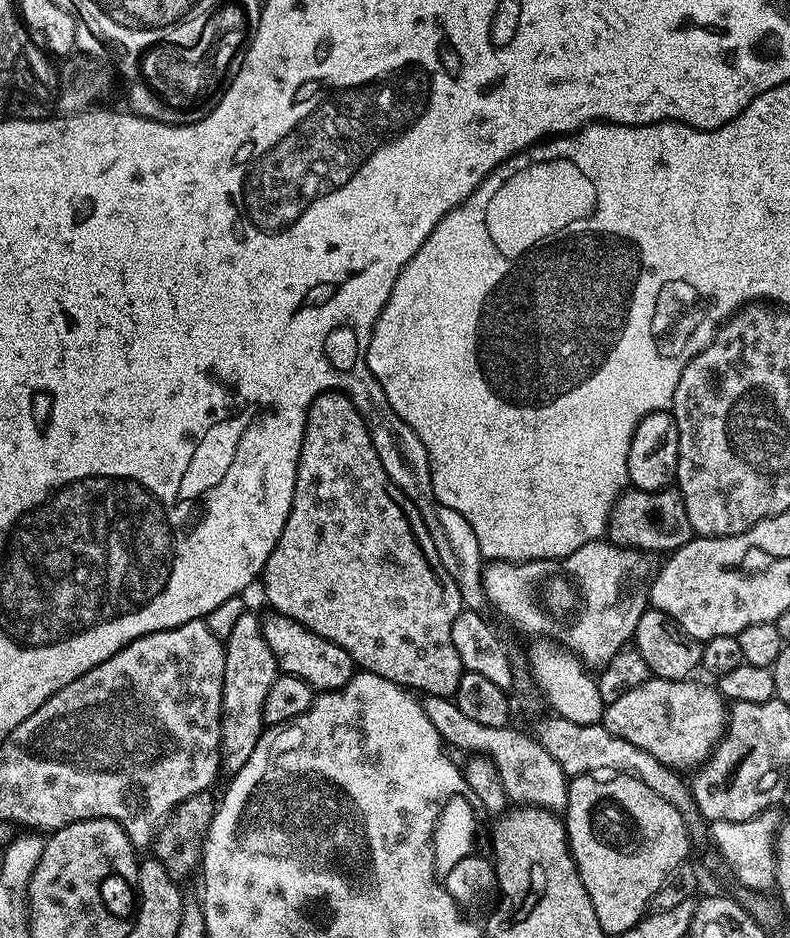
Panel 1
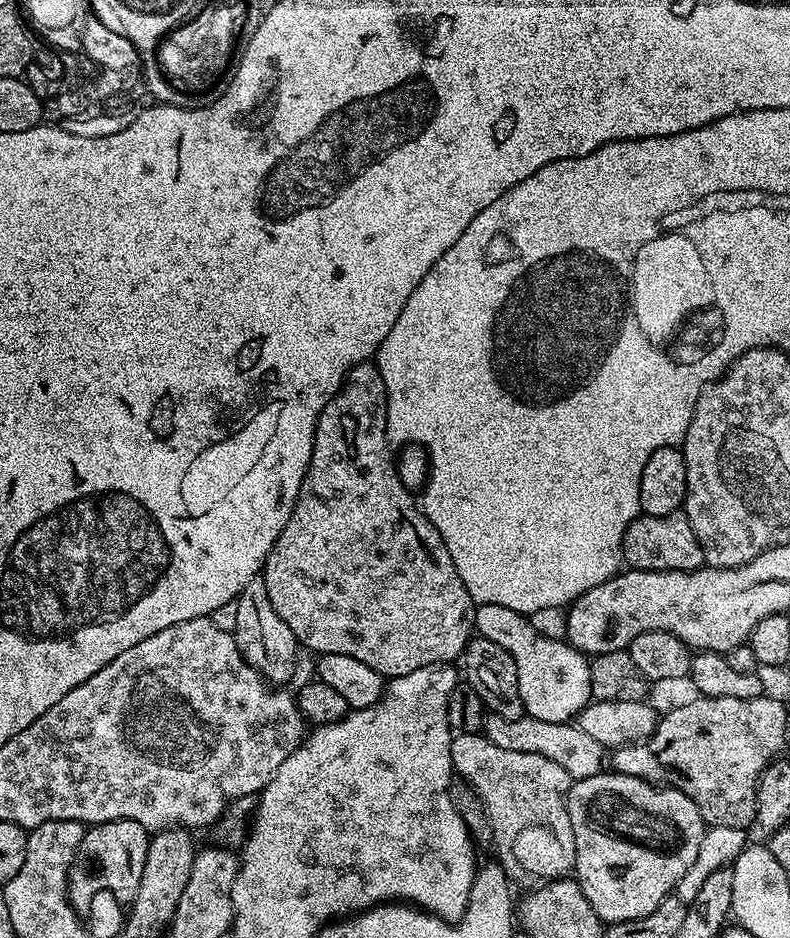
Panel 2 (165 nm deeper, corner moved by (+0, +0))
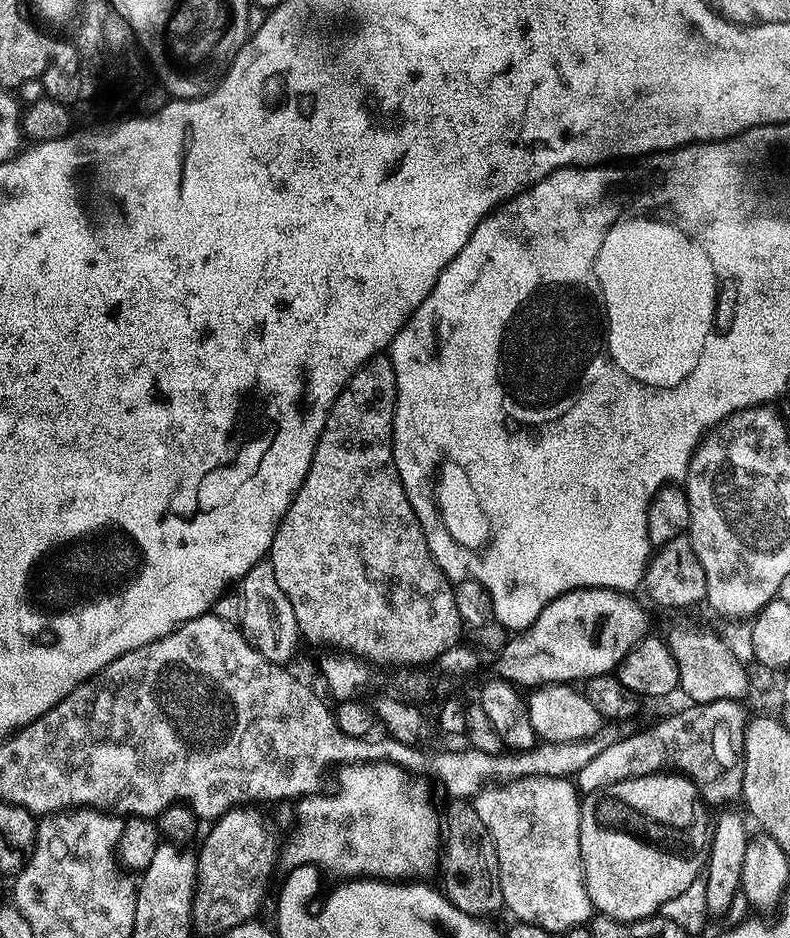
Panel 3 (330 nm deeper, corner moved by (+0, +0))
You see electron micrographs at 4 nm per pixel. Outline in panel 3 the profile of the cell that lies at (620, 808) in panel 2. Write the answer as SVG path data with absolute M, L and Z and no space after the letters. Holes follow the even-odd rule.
M671 771L656 772L653 776L630 778L626 782L618 782L614 786L606 786L597 792L589 792L583 797L580 806L580 849L584 863L584 885L593 909L599 915L609 916L612 920L647 920L649 916L659 913L660 907L682 894L690 886L690 882L701 879L702 873L708 863L710 846L712 845L713 817L710 815L709 805L700 799L700 791L695 784L683 774L673 774Z

